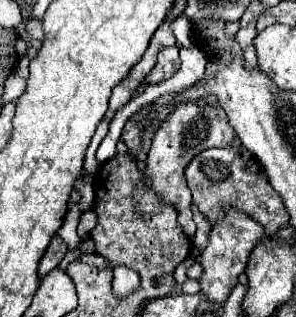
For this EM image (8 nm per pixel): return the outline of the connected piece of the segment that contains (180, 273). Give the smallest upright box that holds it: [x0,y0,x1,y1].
[174,257,199,285]

